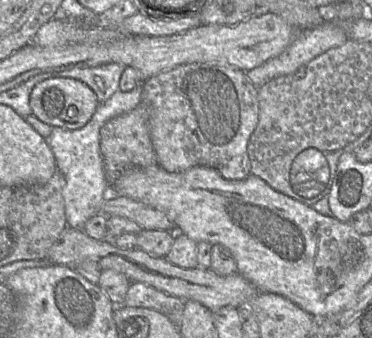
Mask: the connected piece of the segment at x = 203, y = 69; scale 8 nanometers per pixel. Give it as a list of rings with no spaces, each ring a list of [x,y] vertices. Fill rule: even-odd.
[[[214,63],[182,64],[144,80],[142,82],[141,104],[146,107],[149,114],[150,137],[158,165],[165,171],[179,173],[196,166],[204,166],[217,170],[222,177],[228,180],[241,180],[251,174],[247,149],[250,137],[258,125],[259,103],[258,88],[248,79],[246,72],[229,65],[218,65]]]

